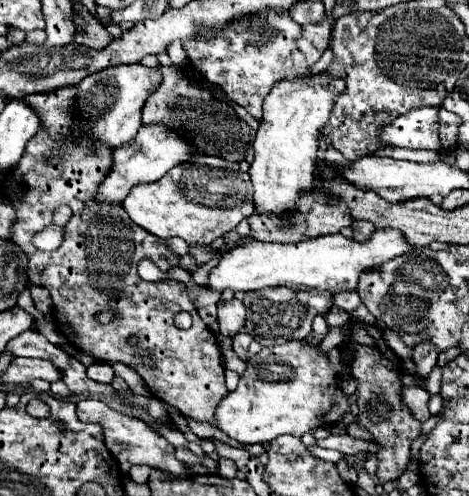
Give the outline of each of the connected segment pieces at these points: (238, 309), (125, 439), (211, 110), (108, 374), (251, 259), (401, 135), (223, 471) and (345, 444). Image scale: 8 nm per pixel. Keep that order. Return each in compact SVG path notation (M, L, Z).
M232 299L228 305L218 303L218 321L220 321L220 333L234 337L244 327L246 307L242 301Z
M82 399L78 401L78 419L84 423L98 423L104 429L104 441L108 451L118 459L120 469L124 473L128 473L128 469L132 465L150 465L156 469L162 469L166 473L178 475L178 477L186 477L188 469L174 457L174 447L164 441L164 437L156 435L144 421L124 415L112 407L108 407L106 401L98 401L98 399Z
M154 55L144 57L142 65L150 69L158 69L162 73L162 83L156 87L156 95L150 95L142 109L144 125L164 123L170 131L178 133L184 139L190 139L194 153L216 155L232 163L242 161L246 157L252 127L246 121L242 121L226 101L216 99L206 87L188 79L178 67L160 65Z
M94 363L88 367L88 377L100 383L110 383L114 379L114 371L108 363Z
M380 229L374 235L358 243L354 239L346 239L344 235L324 235L310 241L300 241L292 245L282 243L262 243L262 241L248 241L236 243L228 251L220 255L218 265L208 273L206 287L210 291L258 291L266 287L292 287L292 289L314 289L314 291L352 291L356 289L358 275L364 269L378 267L390 261L396 255L408 253L412 245L408 245L400 231L396 229Z
M422 107L396 117L390 125L380 129L380 137L382 143L392 147L438 151L438 107Z
M220 459L220 463L218 463L218 473L222 475L222 477L226 477L226 479L234 479L236 477L236 465L230 461L230 459Z
M332 433L330 437L318 441L318 447L340 451L344 457L354 457L358 453L374 455L378 451L378 445L374 439L358 439L358 437L350 437L348 433L340 433L340 435Z

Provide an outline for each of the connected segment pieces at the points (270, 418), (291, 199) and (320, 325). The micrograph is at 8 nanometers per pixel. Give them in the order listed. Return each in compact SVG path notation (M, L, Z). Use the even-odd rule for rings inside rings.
M288 341L284 345L264 347L256 355L256 367L248 363L238 387L226 393L226 397L218 403L214 423L238 443L262 445L280 435L302 437L304 433L312 433L318 427L334 423L334 417L338 423L346 411L348 397L338 389L336 375L328 367L328 355L316 355L316 343L302 345L302 341ZM282 365L286 369L282 369ZM272 371L290 373L290 381L270 381L266 373Z
M328 71L322 73L304 73L298 77L286 77L278 83L274 83L274 89L266 95L264 101L264 119L260 127L256 129L254 137L254 163L250 165L250 179L254 185L254 203L258 213L284 213L288 209L294 209L298 201L300 191L310 191L314 183L314 165L318 161L318 139L320 129L330 119L330 113L334 109L336 97L346 91L346 81L342 77L334 77Z
M316 315L314 317L314 325L312 325L312 331L310 331L310 335L304 339L304 341L308 341L308 343L312 343L314 339L324 339L326 335L328 335L328 325L326 325L326 319L322 317L322 315Z

